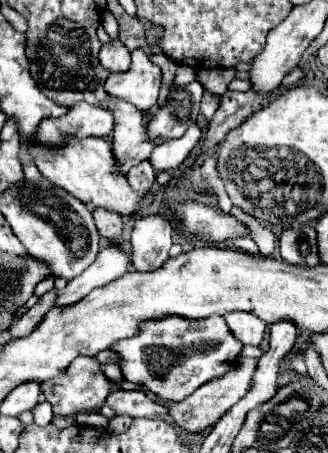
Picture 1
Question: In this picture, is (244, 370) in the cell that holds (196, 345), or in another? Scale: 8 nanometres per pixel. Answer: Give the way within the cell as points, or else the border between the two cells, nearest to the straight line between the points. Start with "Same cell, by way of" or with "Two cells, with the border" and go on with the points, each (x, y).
Two cells, with the border (184, 399), (192, 395), (197, 388), (209, 383), (209, 380), (219, 379), (221, 376), (224, 376), (225, 372), (230, 371), (236, 362)

